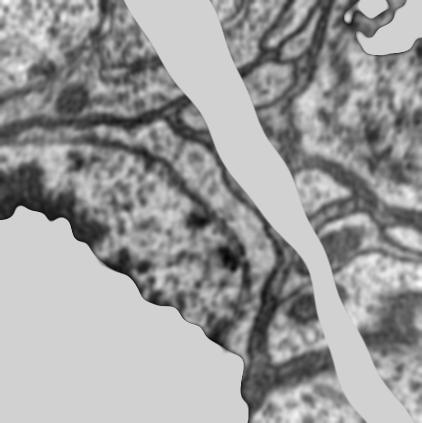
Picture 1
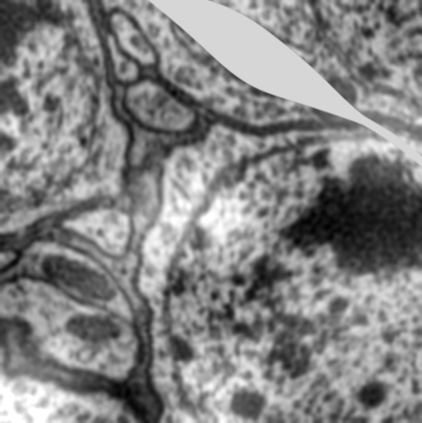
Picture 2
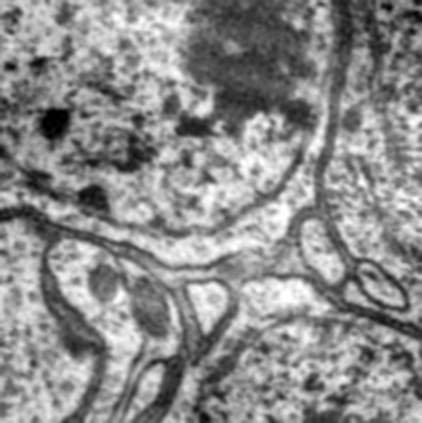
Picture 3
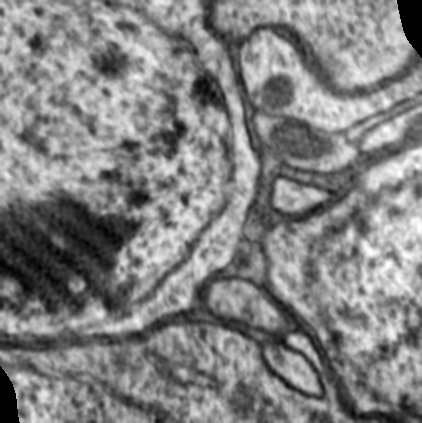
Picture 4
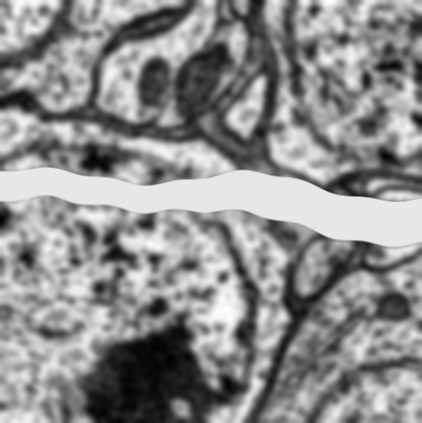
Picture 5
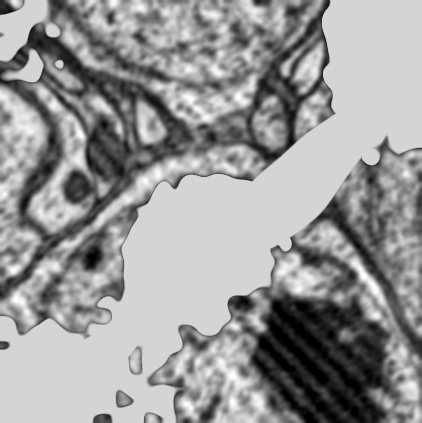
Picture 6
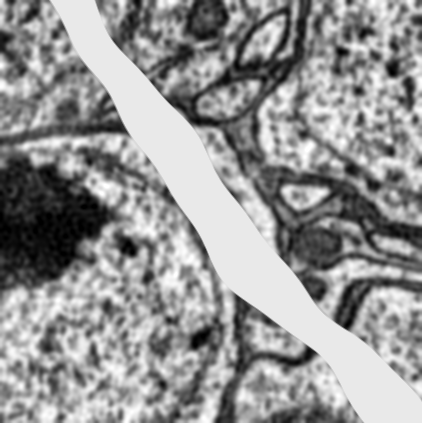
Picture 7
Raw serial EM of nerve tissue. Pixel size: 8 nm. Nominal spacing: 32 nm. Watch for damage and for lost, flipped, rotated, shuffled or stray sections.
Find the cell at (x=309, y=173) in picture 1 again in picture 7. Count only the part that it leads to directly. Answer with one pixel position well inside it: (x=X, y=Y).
(x=299, y=197)

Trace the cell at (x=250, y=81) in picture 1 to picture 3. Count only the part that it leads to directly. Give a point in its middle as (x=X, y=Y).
(x=319, y=254)

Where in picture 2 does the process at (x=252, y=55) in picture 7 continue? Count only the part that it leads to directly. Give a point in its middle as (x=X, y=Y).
(x=129, y=39)

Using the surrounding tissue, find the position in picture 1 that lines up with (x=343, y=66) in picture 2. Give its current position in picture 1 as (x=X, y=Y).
(x=75, y=72)

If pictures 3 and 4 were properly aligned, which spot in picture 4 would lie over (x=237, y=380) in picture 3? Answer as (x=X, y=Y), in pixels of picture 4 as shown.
(x=374, y=230)

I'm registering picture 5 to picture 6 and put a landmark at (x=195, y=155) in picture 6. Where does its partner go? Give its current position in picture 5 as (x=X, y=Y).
(x=246, y=225)

